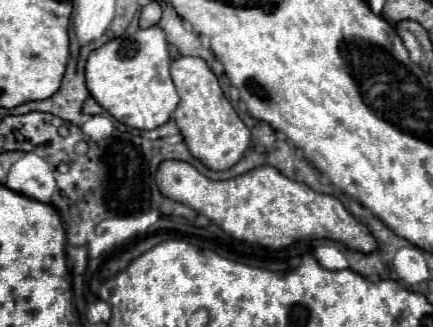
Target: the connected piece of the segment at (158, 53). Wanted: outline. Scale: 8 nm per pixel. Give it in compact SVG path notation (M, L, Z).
M151 26L149 30L139 28L133 34L109 40L89 54L85 66L87 88L91 96L119 122L139 130L153 130L165 124L179 104L169 64L171 60L165 32L159 26Z

